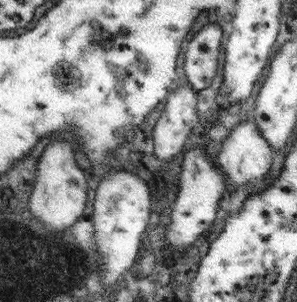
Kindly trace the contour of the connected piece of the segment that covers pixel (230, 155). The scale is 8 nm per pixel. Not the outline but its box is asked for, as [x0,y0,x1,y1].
[216,117,272,190]

